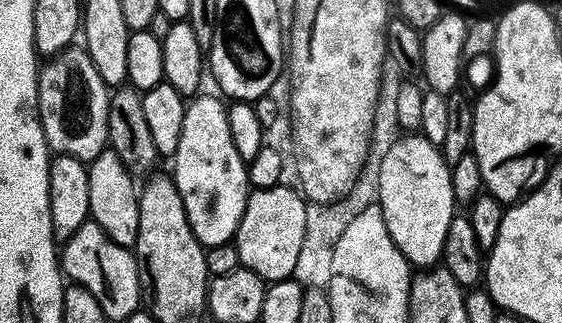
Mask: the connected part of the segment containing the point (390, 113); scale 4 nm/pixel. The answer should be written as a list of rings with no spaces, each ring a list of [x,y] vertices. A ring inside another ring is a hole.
[[[390,54],[384,59],[384,66],[381,72],[380,99],[377,101],[376,119],[373,120],[373,133],[370,140],[368,159],[362,168],[360,179],[352,192],[342,201],[336,204],[307,206],[308,220],[305,227],[304,248],[300,253],[300,260],[297,263],[293,278],[300,282],[307,289],[325,290],[329,288],[332,281],[332,265],[334,264],[334,251],[338,242],[347,228],[366,209],[378,202],[380,191],[380,176],[384,167],[385,158],[395,147],[402,137],[400,118],[398,118],[397,102],[400,100],[400,90],[406,84],[406,76],[397,60]]]

